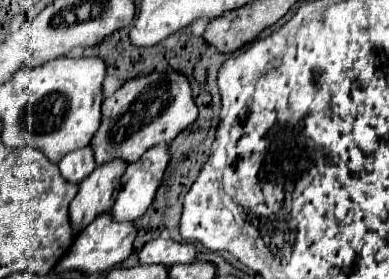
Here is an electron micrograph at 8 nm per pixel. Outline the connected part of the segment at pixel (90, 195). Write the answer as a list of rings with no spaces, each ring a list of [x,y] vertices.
[[[113,159],[103,165],[97,165],[97,169],[79,183],[79,193],[69,207],[75,233],[85,229],[99,213],[113,207],[121,189],[121,177],[125,169],[127,161]]]

